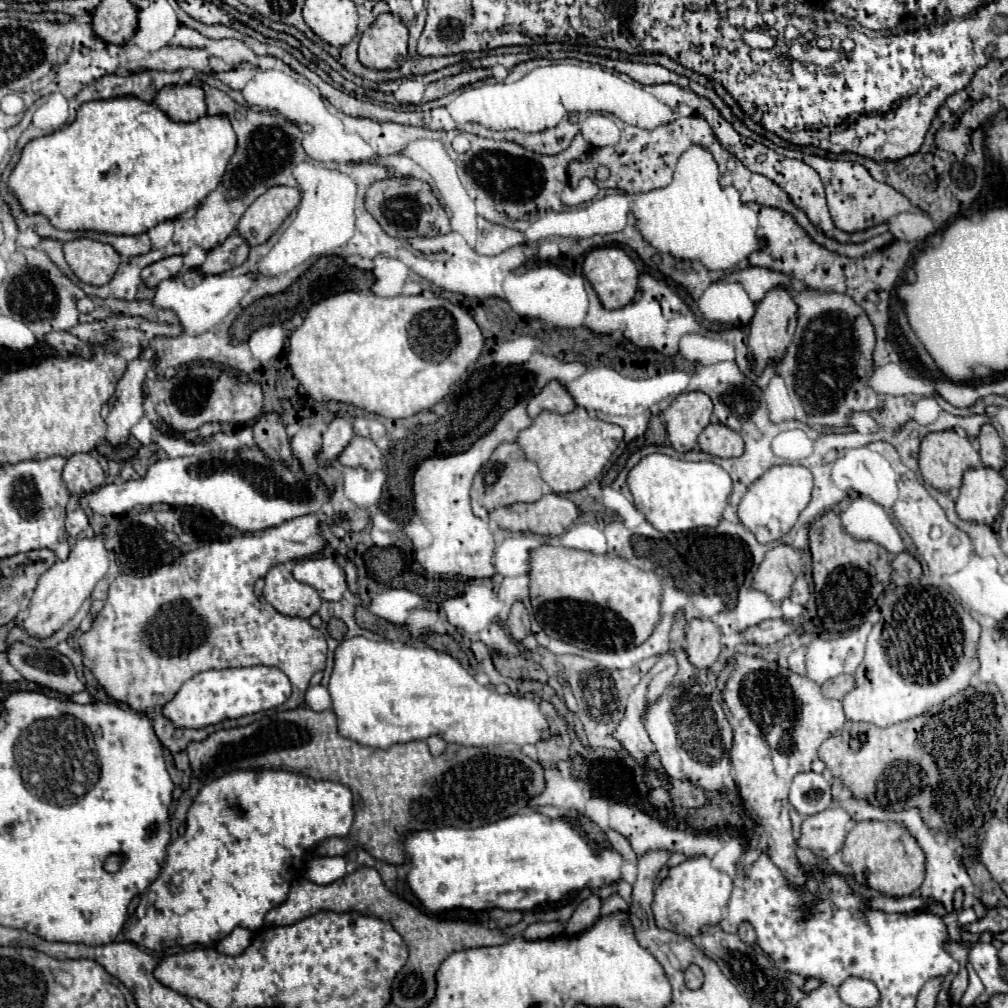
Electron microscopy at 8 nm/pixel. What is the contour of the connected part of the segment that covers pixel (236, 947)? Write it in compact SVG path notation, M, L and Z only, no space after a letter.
M234 928L218 946L216 950L218 952L224 952L224 954L240 954L248 944L250 944L250 938L252 938L252 932L248 932L248 928Z

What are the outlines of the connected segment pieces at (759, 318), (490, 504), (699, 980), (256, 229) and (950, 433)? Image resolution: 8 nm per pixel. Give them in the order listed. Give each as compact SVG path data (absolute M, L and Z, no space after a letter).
M776 286L770 292L766 292L766 296L756 304L756 314L750 322L750 332L748 332L748 350L754 356L754 372L760 374L764 370L764 366L770 360L780 360L788 348L788 344L792 342L794 330L796 330L796 322L798 322L798 304L794 302L792 294L784 288L784 286Z
M502 442L472 482L472 510L478 518L486 518L498 506L510 506L516 502L536 502L542 498L542 486L544 480L540 476L538 466L524 456L520 446L516 442Z
M696 964L688 966L688 970L684 972L684 978L686 978L686 984L690 990L698 990L704 984L704 974Z
M292 186L268 188L268 192L256 198L240 218L240 236L246 238L250 246L264 244L288 218L288 214L300 204L300 198L300 192Z
M944 430L944 432L930 432L928 436L924 436L922 444L920 444L920 472L926 484L938 488L938 490L952 490L952 488L960 488L962 480L960 476L964 474L966 468L980 468L982 460L978 450L972 446L972 442L966 436L956 434L954 430Z

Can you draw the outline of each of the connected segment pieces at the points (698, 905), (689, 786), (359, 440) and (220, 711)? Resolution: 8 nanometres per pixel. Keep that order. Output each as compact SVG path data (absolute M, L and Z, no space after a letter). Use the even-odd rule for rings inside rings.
M704 854L692 856L682 864L670 868L668 878L664 878L664 882L654 890L652 912L656 918L656 926L674 930L678 934L696 936L702 930L702 926L718 924L722 920L730 894L732 894L732 878L726 872L712 868L708 856ZM674 914L680 916L678 922L672 920Z
M674 780L672 792L666 792L666 794L674 804L678 804L682 808L698 808L698 806L706 804L704 790L688 780Z
M354 436L338 456L338 462L342 466L362 466L366 470L378 470L384 466L382 452L370 438L364 436Z
M250 666L250 668L228 668L228 670L208 670L200 672L182 684L172 702L166 704L164 714L174 720L180 728L204 728L218 724L226 718L240 718L246 714L256 714L268 708L284 704L292 694L292 684L284 672L270 666Z

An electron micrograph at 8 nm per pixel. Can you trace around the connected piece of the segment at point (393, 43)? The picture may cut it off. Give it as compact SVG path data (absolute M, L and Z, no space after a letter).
M384 12L362 34L358 58L368 68L392 70L406 60L406 42L408 26L398 16L392 16L392 12Z

